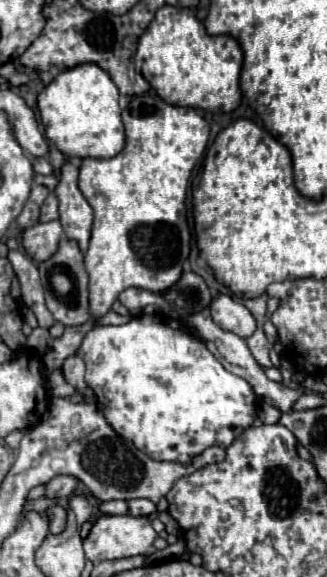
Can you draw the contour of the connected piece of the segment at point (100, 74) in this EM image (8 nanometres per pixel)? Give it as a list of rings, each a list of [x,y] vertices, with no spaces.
[[[93,63],[59,73],[43,87],[37,105],[47,139],[67,157],[115,157],[125,147],[119,89],[109,75]]]

